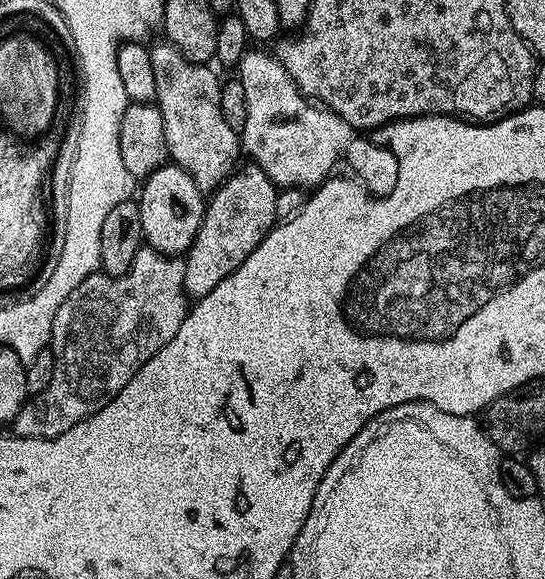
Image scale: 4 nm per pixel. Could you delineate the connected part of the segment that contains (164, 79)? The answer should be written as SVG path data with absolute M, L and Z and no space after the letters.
M160 42L149 48L151 70L155 70L155 101L163 114L163 130L167 134L169 160L183 170L196 173L197 152L213 156L216 152L242 151L238 129L227 126L221 109L222 81L209 64L196 64L187 58L175 44Z

